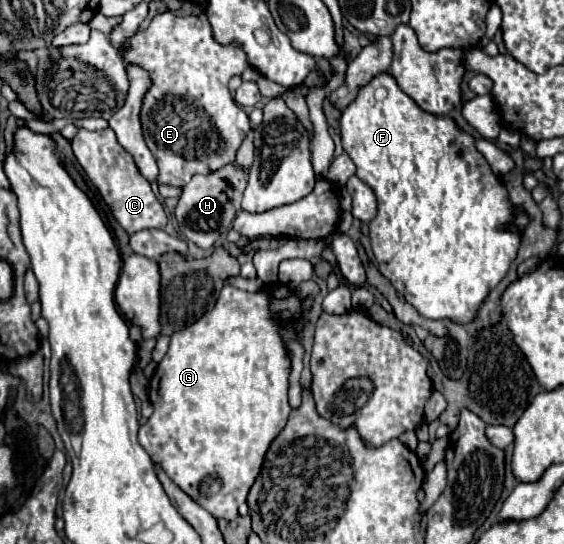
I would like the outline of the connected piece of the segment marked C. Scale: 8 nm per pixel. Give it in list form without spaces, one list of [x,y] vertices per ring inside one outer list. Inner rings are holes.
[[[81,128],[75,134],[75,138],[71,140],[71,146],[73,146],[73,154],[79,160],[79,164],[83,166],[85,174],[97,186],[99,194],[103,196],[105,204],[111,208],[117,222],[129,234],[139,232],[143,228],[163,228],[167,224],[167,216],[165,216],[161,202],[155,198],[149,182],[139,174],[131,154],[127,154],[127,150],[123,150],[123,146],[119,146],[115,132],[111,128],[97,130],[97,132],[89,132],[89,130]]]

